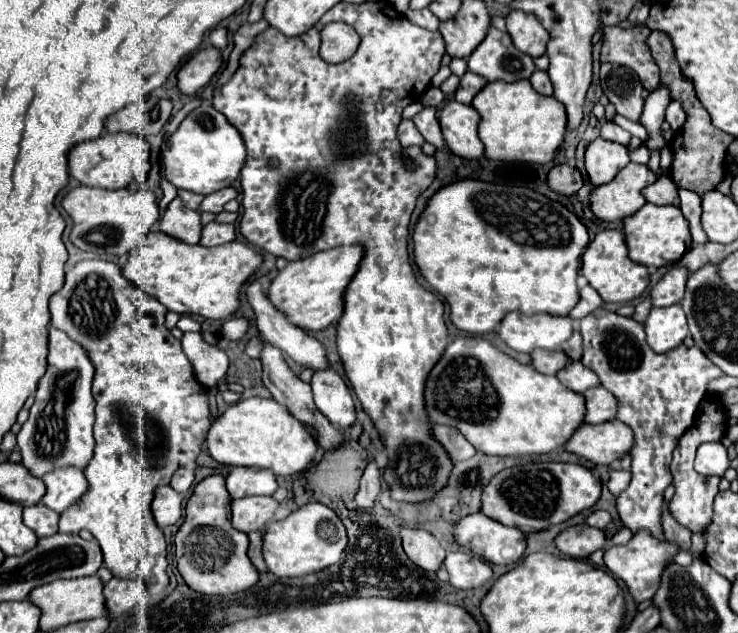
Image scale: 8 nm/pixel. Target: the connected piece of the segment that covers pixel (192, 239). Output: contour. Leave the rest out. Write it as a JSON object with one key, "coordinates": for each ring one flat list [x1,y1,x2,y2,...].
{"coordinates":[[176,197,168,205,168,209,160,221,160,231,168,233,170,237,174,237,182,243,196,245,200,241,200,231,202,231,200,213,184,207,184,203]]}

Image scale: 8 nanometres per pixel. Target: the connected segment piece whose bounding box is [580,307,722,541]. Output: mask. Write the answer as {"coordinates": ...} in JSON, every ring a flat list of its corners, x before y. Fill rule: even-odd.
{"coordinates":[[604,307,580,319,580,335,584,339,580,361,590,367,598,375,600,385,616,397,616,419,626,423,634,433,634,445,630,451,632,481,616,501,620,521,632,533,648,529,656,539,664,541,660,511,664,509,662,493,672,483,668,469,672,451,680,435,684,435,694,423,696,407,700,405,700,399,706,397,708,381,720,377,722,371,710,363,698,347,680,345,664,355,656,355,644,339,644,325,630,317,606,311]]}

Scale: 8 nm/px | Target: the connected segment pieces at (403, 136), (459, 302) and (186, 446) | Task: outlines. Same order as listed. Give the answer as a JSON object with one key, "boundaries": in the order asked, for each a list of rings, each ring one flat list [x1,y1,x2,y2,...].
{"boundaries":[[[404,119,398,127,398,137,400,137,400,143,404,147,410,147,410,145,422,145,424,143,424,137,420,135,420,131,416,129,414,121,412,119]],[[460,179,454,181,442,189,438,189,426,203,426,209,422,211,418,223,414,225,414,261,420,269,420,273,424,275,424,279,440,293,444,295,444,299,450,305,450,321,466,333,472,335,484,335,484,333,492,333,496,331,496,327,500,325,502,317,510,311,520,311,524,315,534,315,534,313,550,313,550,315,568,315,570,309,576,305,578,301,578,285,576,285,576,277,578,277,578,265,580,265,580,255,584,251,584,247,588,245,588,231,586,227,580,223,580,219,568,211,562,203,548,199,546,195,530,189,530,187,520,187,520,185,500,185,500,183,488,183,488,181,478,181,478,179]],[[104,259,80,261,66,271,64,287,50,299,52,327,64,331,80,343,94,365,92,395,96,401,94,423,94,457,84,467,88,491,80,503,74,503,60,517,62,533,80,533,88,529,102,547,104,565,114,577,134,579,144,577,152,595,162,593,168,585,166,575,166,539,158,529,150,503,158,485,168,485,178,467,194,463,204,445,204,435,210,427,208,391,196,381,194,369,182,351,178,339,164,327,166,307,156,299,144,297,138,287,122,277,116,263]]]}

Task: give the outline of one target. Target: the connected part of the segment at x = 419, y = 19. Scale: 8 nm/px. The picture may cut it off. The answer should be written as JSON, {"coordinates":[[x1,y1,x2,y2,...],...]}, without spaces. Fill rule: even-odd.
{"coordinates":[[408,9,404,13,408,17,410,23,422,27,422,29,428,29,428,31,438,31,438,25,440,25,440,19,436,19,436,15,432,15,430,9,420,9,420,11,412,11]]}

